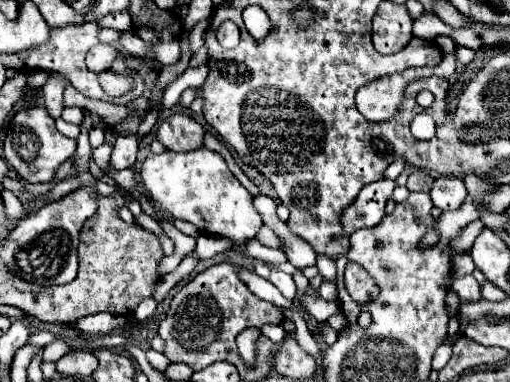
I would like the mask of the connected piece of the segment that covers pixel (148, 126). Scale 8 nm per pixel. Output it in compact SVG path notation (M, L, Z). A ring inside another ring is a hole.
M149 109L147 113L145 113L145 117L143 117L143 121L141 121L141 125L139 125L139 137L141 135L145 135L145 133L149 133L153 127L155 127L155 123L157 123L157 119L159 119L159 111L157 109Z

